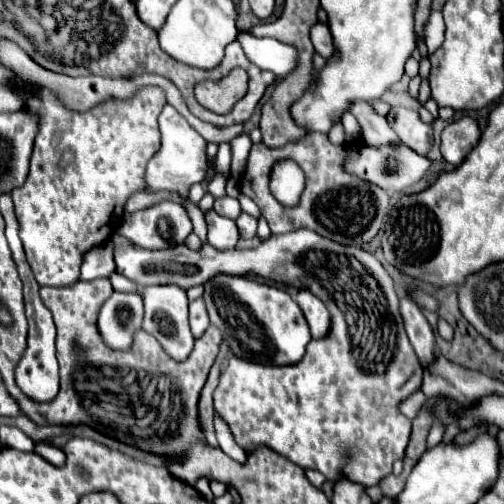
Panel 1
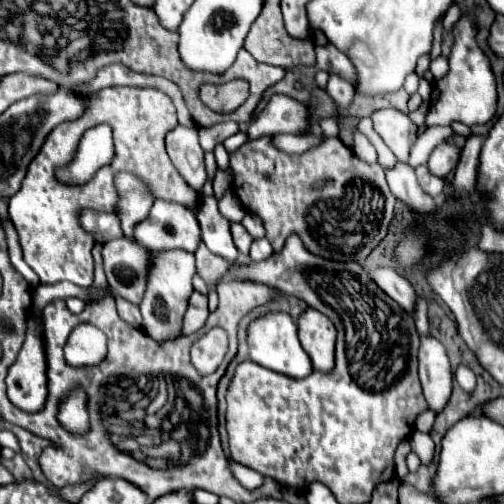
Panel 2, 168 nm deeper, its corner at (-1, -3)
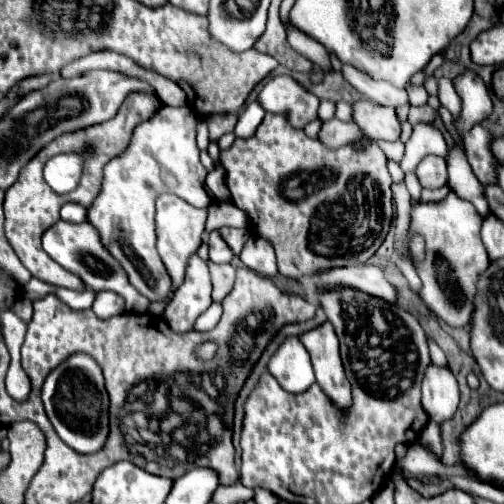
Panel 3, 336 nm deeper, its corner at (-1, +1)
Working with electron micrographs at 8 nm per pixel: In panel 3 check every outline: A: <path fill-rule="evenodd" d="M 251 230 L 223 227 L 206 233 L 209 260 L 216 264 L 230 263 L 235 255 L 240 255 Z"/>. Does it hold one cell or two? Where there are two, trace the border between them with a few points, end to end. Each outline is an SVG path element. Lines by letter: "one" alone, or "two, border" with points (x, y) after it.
A: two, border (219, 229), (221, 237), (234, 255)

